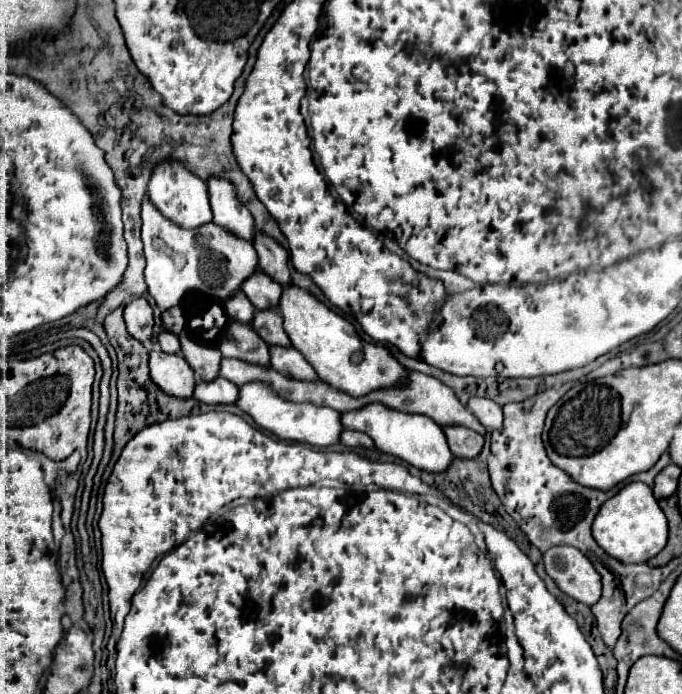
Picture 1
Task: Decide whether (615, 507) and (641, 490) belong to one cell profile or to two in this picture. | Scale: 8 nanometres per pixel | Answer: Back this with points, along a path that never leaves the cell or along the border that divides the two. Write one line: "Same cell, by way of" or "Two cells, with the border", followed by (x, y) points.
Same cell, by way of (623, 502)

